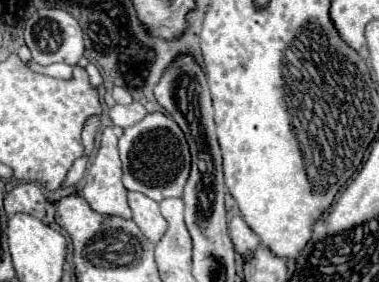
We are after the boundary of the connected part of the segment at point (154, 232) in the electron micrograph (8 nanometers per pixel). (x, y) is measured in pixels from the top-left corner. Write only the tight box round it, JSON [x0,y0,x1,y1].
[129,193,167,243]

